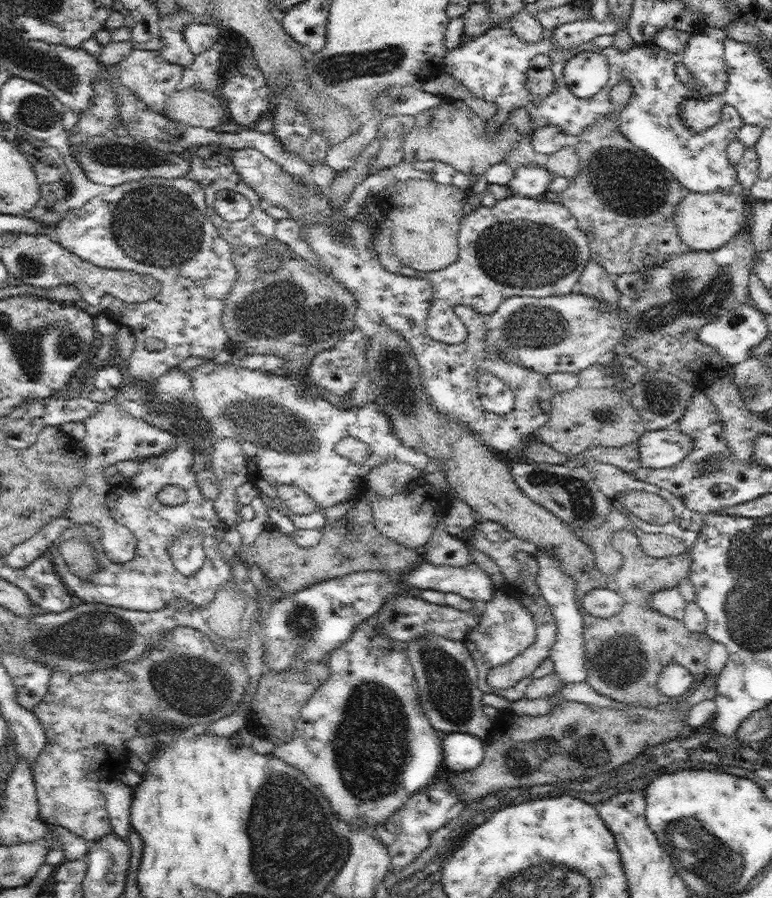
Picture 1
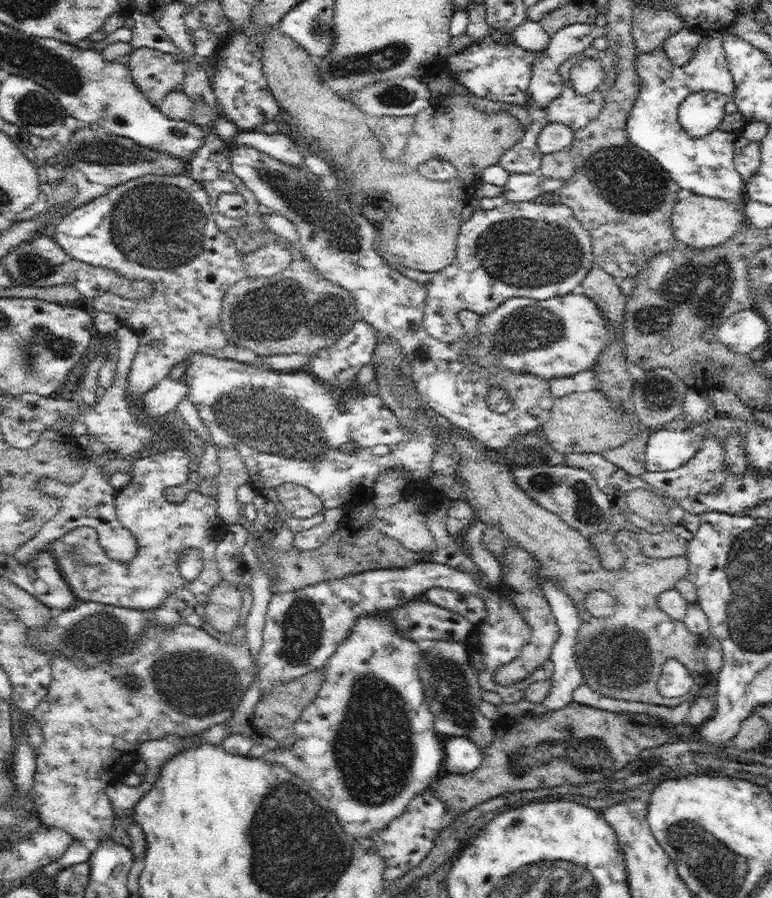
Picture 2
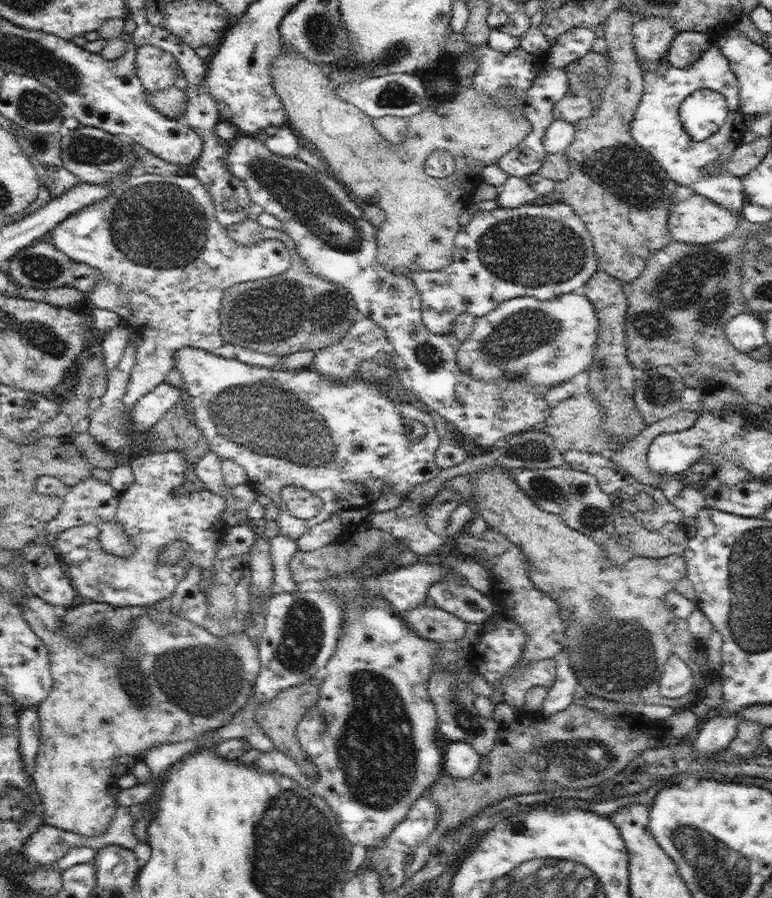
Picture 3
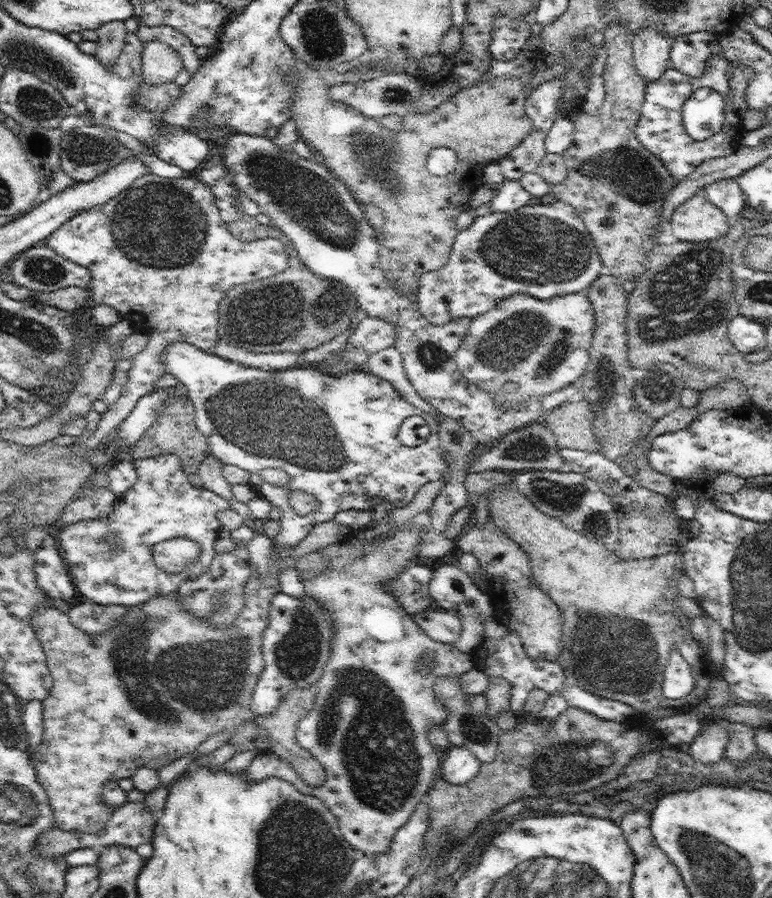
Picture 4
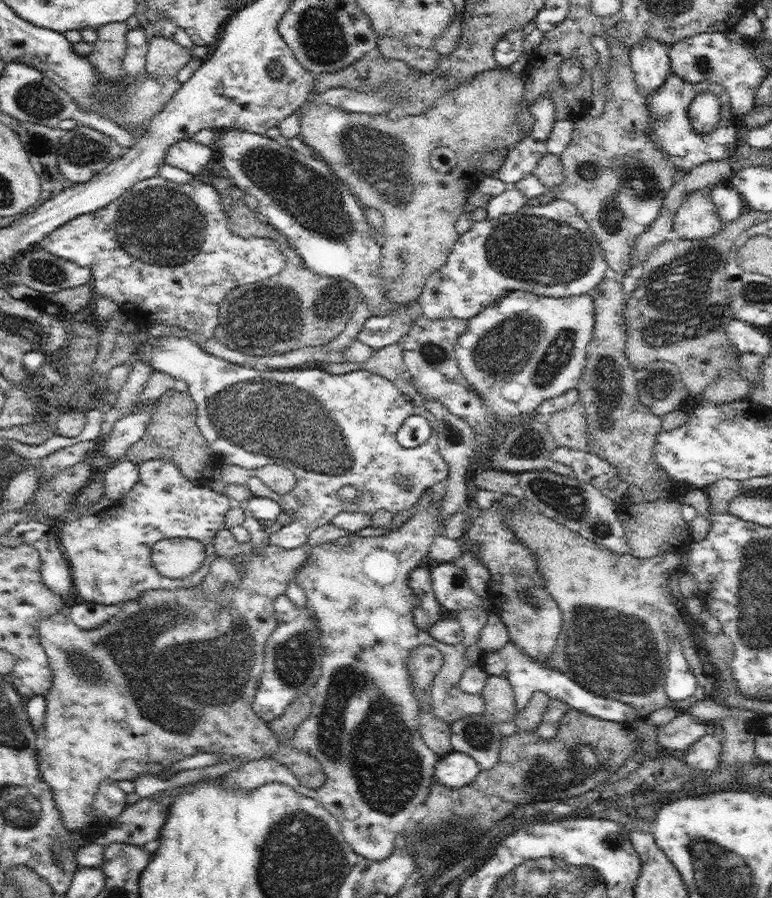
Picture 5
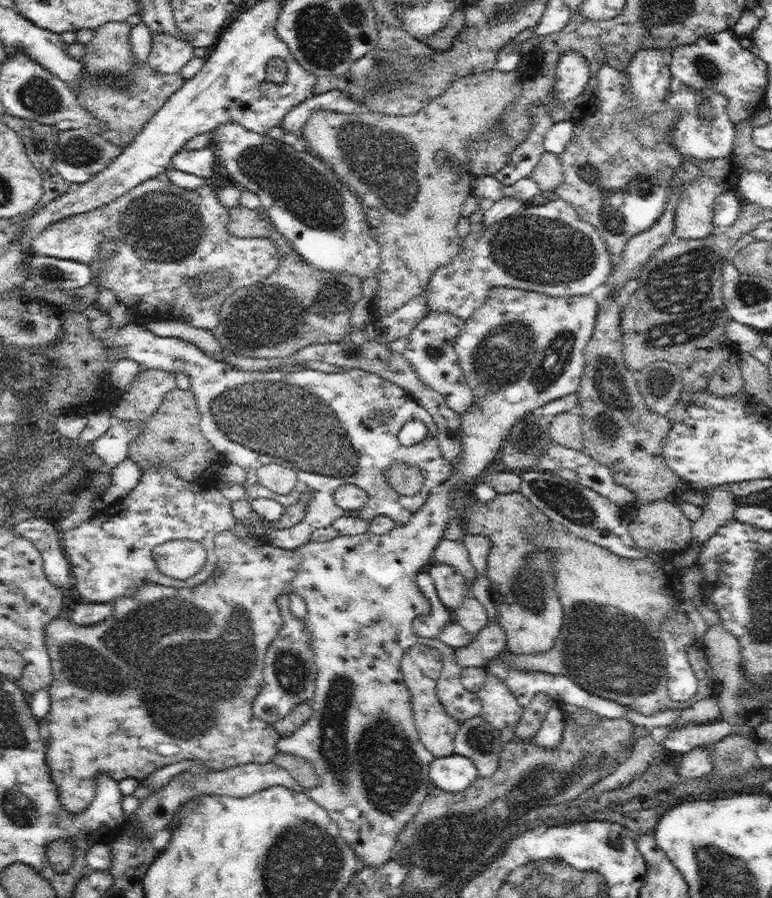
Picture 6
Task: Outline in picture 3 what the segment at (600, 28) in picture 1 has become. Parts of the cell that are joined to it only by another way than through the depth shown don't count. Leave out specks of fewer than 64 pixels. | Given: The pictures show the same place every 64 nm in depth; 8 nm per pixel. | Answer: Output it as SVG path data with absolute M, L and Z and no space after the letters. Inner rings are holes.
M572 27L570 31L558 35L556 41L551 44L551 48L547 51L550 52L547 54L550 63L546 65L546 69L544 69L540 75L533 74L531 87L524 92L524 110L526 118L528 118L532 124L532 130L524 140L517 143L512 150L504 154L497 162L497 165L504 169L507 175L527 177L531 174L539 174L542 161L547 155L542 144L544 133L546 133L546 129L548 129L548 126L550 126L555 119L554 105L564 97L564 94L566 94L569 88L565 66L586 55L586 53L592 49L592 42L594 42L596 38L595 27L590 29Z

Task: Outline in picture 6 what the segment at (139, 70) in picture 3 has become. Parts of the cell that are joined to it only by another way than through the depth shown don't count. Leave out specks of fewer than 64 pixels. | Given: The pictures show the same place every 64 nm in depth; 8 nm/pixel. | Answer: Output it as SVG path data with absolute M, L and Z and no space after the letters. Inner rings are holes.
M169 34L154 35L151 46L147 62L154 72L166 75L180 73L182 67L194 57L195 48L190 42L169 36Z

